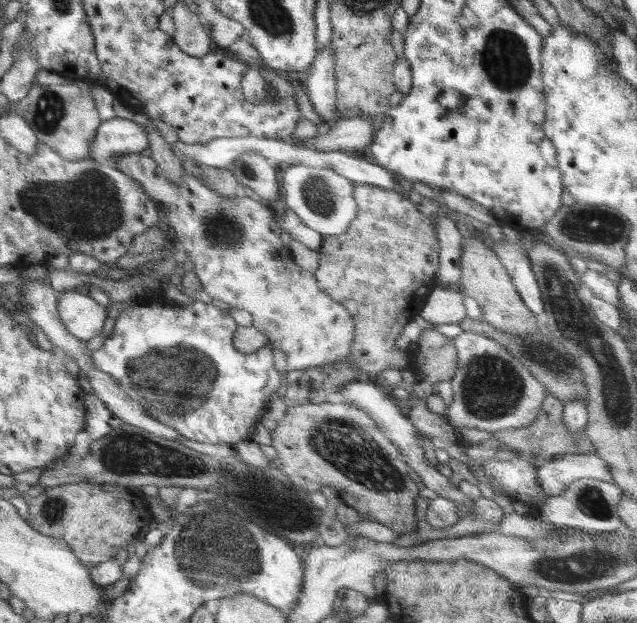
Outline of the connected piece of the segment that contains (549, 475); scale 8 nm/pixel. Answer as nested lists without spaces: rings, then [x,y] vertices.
[[[598,453],[559,456],[538,469],[540,487],[549,497],[563,494],[571,483],[584,478],[612,482],[613,475]]]

